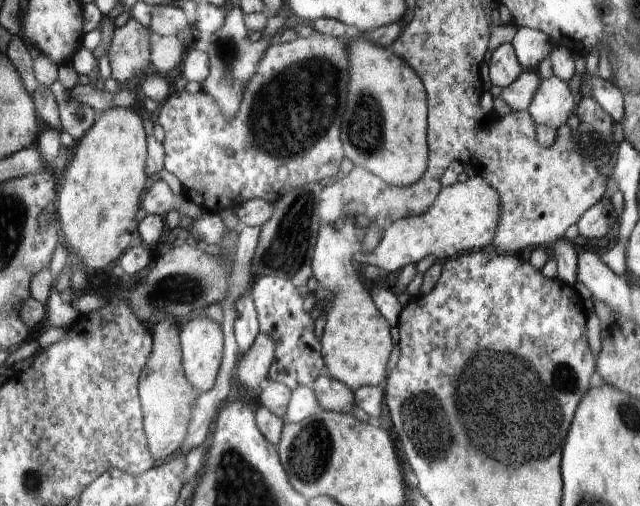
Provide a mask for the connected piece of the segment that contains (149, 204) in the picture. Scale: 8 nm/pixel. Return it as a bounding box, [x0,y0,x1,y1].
[142,179,204,218]

